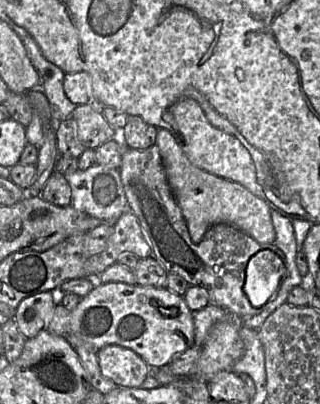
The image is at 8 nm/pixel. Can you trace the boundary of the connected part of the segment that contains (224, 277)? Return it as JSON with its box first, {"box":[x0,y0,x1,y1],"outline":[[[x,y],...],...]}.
{"box":[119,144,284,318],"outline":[[[124,144],[122,147],[122,165],[119,173],[129,207],[137,216],[152,246],[153,257],[168,272],[179,274],[191,286],[200,286],[206,289],[209,296],[209,303],[226,308],[242,318],[249,318],[261,312],[262,307],[254,307],[244,293],[246,268],[250,258],[257,252],[265,249],[275,252],[284,260],[283,252],[274,243],[259,243],[242,230],[227,223],[212,225],[205,233],[202,241],[194,243],[190,237],[181,208],[169,185],[158,145],[154,145],[146,150],[137,150]]]}

